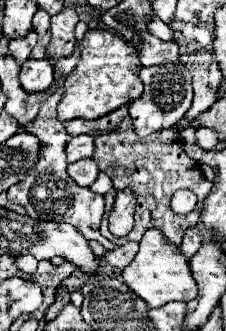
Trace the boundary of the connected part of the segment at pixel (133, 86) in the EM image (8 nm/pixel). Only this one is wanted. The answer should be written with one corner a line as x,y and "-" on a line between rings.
87,30
85,38
79,42
79,50
79,64
65,78
65,92
57,108
57,118
61,122
73,118
95,120
141,96
143,82
139,80
139,70
143,66
135,48
131,48
123,38
109,30

